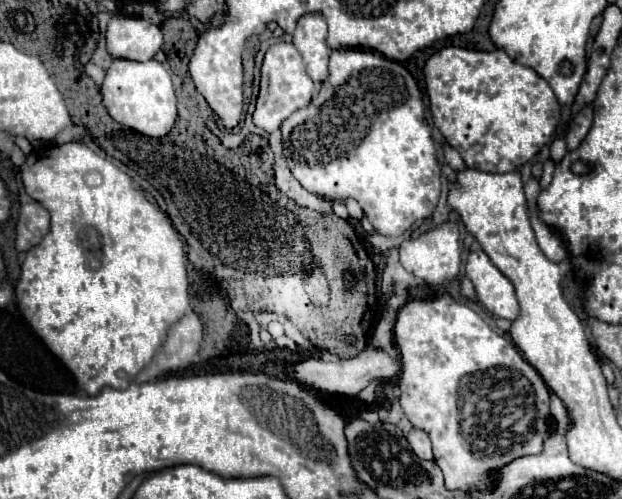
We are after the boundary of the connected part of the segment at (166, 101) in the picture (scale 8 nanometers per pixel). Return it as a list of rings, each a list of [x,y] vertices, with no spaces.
[[[113,60],[111,68],[105,74],[101,94],[109,116],[139,134],[145,134],[151,138],[165,138],[175,126],[177,100],[175,100],[173,82],[169,72],[157,60],[149,60],[149,62]]]

